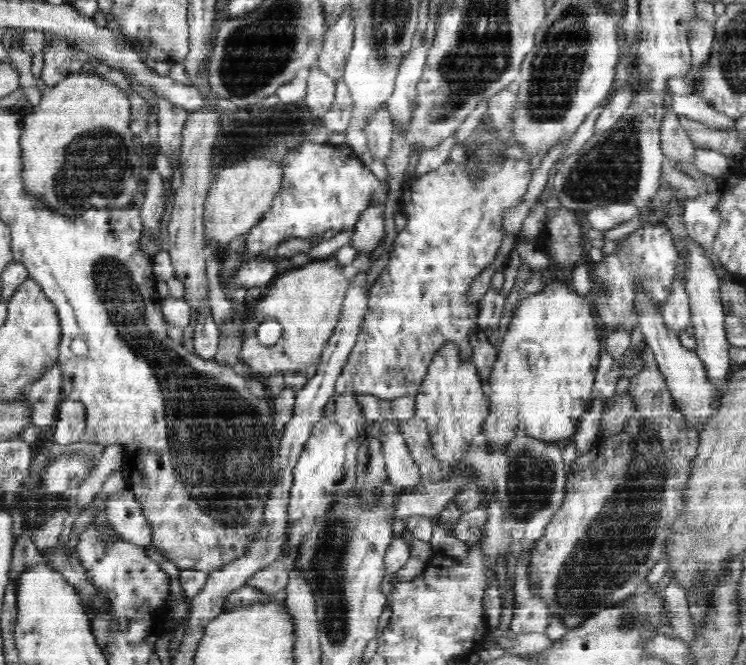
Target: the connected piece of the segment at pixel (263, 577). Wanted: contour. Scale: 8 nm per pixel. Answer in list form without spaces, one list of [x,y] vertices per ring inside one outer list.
[[[282,558],[246,579],[245,585],[257,588],[268,595],[280,596],[288,584],[288,568]]]

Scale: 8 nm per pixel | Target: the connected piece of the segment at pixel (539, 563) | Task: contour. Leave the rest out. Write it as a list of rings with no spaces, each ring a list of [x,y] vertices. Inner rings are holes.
[[[646,347],[640,356],[642,370],[629,379],[628,393],[634,399],[636,412],[620,434],[608,436],[594,444],[571,464],[567,474],[566,494],[562,506],[529,554],[529,584],[539,587],[536,595],[546,604],[549,617],[558,616],[567,629],[580,626],[602,609],[631,597],[644,585],[654,564],[662,560],[668,528],[681,514],[681,491],[692,470],[699,433],[685,424],[684,415],[676,409],[666,377],[658,368],[656,357]]]

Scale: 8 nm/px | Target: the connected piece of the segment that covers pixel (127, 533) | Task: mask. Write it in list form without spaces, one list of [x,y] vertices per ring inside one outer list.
[[[132,491],[111,493],[106,496],[105,503],[104,517],[122,539],[141,547],[152,545],[151,524]]]

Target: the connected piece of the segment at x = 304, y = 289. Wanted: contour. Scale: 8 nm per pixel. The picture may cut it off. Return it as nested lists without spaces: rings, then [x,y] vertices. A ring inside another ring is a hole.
[[[303,260],[286,273],[277,276],[258,299],[254,316],[258,320],[278,321],[283,329],[282,337],[272,346],[262,346],[257,338],[245,338],[239,360],[249,366],[251,374],[267,377],[277,372],[303,373],[307,366],[317,366],[324,347],[335,332],[349,279],[349,268],[329,260]]]

